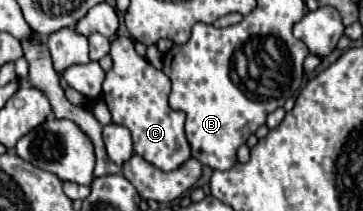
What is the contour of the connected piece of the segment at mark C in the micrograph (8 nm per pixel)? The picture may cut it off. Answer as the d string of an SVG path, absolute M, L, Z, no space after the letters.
M117 36L111 42L109 56L113 58L113 68L107 72L103 82L103 100L107 102L113 122L129 128L133 136L133 150L143 160L163 172L181 168L191 158L191 146L183 136L183 112L175 112L167 104L171 80L135 52L131 38Z

